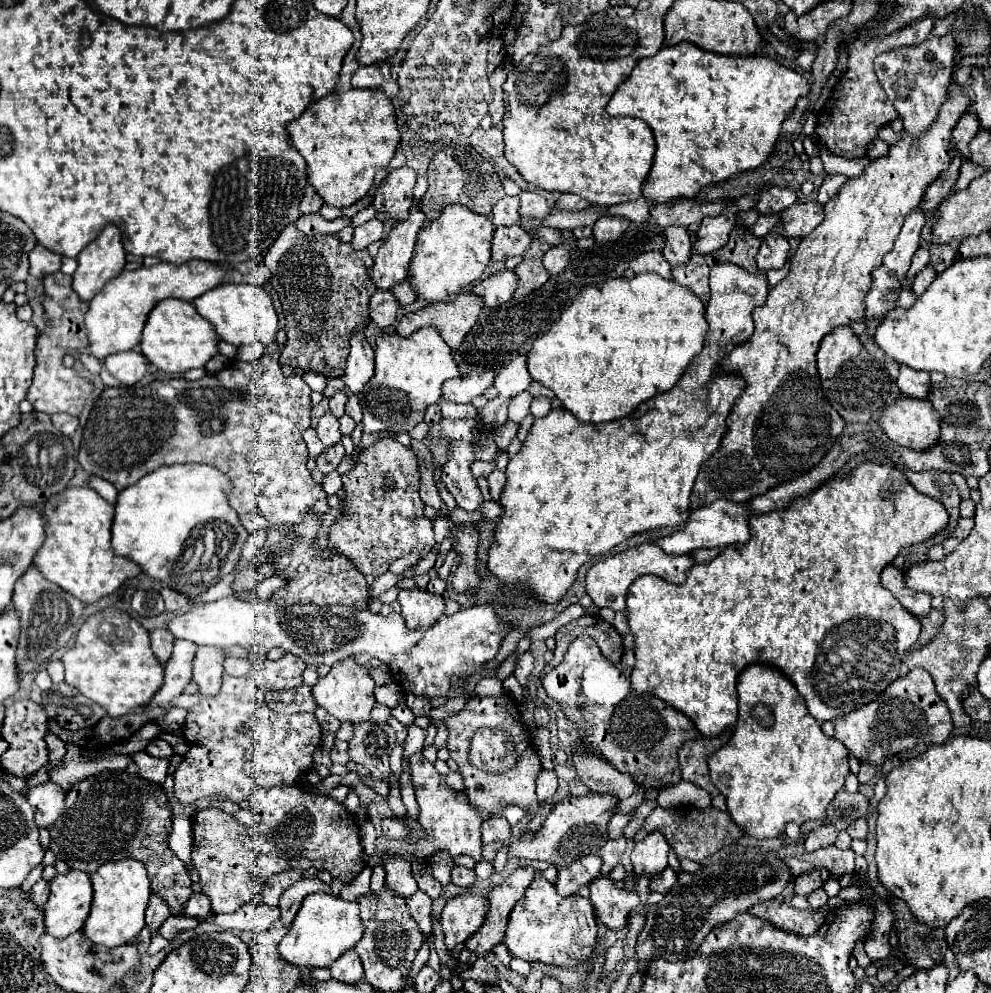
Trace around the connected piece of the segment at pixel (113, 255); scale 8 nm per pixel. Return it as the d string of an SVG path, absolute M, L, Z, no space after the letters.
M108 225L80 255L74 277L74 291L80 299L90 301L108 279L120 275L126 265L126 251L122 247L122 233Z

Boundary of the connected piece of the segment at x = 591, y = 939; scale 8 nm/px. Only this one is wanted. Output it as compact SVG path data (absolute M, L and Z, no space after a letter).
M536 877L526 889L524 897L514 905L502 943L512 957L528 963L538 961L562 969L576 969L590 959L596 947L596 933L598 925L590 899L582 895L560 897L550 881Z

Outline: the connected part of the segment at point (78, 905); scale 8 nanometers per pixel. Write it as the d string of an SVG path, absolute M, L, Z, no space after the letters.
M80 871L56 875L50 881L50 897L44 905L46 933L62 939L82 929L92 901L90 877Z

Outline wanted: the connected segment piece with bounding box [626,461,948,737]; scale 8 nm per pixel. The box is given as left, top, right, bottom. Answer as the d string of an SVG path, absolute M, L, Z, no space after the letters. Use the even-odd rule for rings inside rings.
M862 463L854 469L850 469L846 475L836 475L828 479L824 485L820 485L814 493L806 497L798 497L788 509L784 511L772 511L766 515L756 515L750 519L750 533L752 539L748 545L734 545L724 549L716 559L704 565L692 565L690 571L686 571L686 581L682 585L672 585L656 575L644 575L638 577L626 595L626 613L628 613L628 627L634 635L634 669L632 669L632 689L638 693L654 693L658 699L666 701L680 713L684 713L696 729L704 737L716 737L720 731L728 725L734 725L738 719L738 693L736 693L736 677L738 673L754 663L768 665L784 673L798 689L798 693L804 697L804 703L808 707L808 713L816 721L834 721L838 715L850 713L854 709L860 709L862 705L874 701L892 681L898 679L898 669L904 659L904 653L914 645L914 641L920 635L920 623L918 619L908 613L906 609L900 609L900 603L880 585L880 573L886 565L894 561L894 557L900 553L906 545L916 545L922 541L928 541L936 533L940 533L948 525L948 513L944 513L942 505L936 505L936 501L928 501L928 497L920 497L908 481L904 481L904 473L894 469L892 465L878 465L878 463ZM652 675L658 675L660 683L658 687L652 681Z

